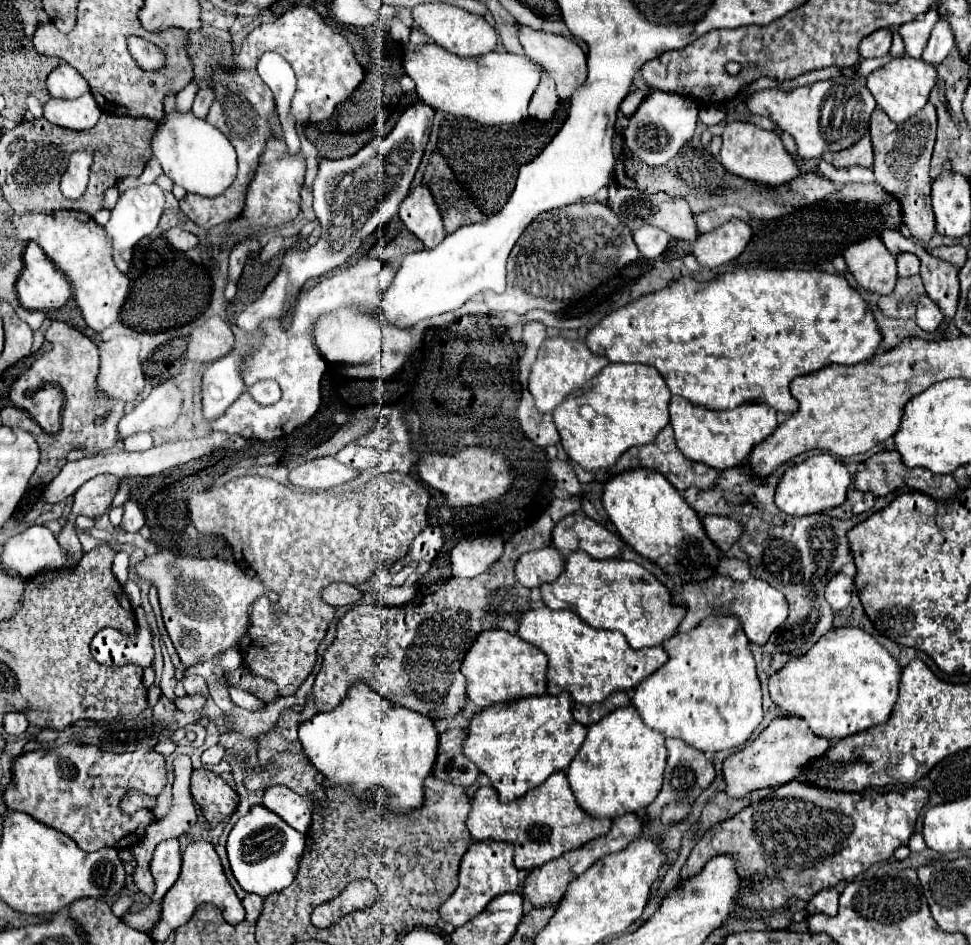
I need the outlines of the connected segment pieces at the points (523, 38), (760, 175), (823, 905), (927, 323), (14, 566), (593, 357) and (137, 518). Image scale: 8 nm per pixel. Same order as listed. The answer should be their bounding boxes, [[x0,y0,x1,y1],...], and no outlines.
[[519,26,587,100],[721,122,799,186],[807,888,839,918],[915,296,943,332],[1,524,75,578],[529,336,609,414],[121,502,145,532]]

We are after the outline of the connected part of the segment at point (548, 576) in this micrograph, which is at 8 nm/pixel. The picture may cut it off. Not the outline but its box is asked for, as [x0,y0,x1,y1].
[515,546,565,588]

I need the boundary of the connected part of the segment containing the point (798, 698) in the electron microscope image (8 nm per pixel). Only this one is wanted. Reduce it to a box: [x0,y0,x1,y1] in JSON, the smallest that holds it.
[769,626,899,740]

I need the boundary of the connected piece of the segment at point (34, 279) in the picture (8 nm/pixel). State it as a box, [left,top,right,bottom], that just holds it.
[17,242,71,310]

